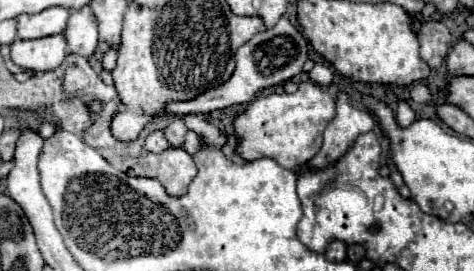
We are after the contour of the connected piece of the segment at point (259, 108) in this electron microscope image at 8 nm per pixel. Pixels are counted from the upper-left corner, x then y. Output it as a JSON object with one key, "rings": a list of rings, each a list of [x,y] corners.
{"rings":[[[302,82],[294,94],[270,94],[256,98],[246,112],[236,116],[234,130],[240,138],[238,154],[252,162],[254,158],[274,158],[288,170],[314,158],[322,146],[322,132],[334,118],[334,98],[320,84]]]}

